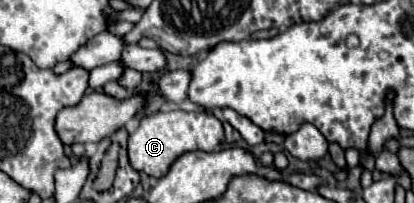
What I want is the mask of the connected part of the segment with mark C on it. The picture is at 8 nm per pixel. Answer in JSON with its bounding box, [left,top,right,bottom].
[129,112,223,178]

